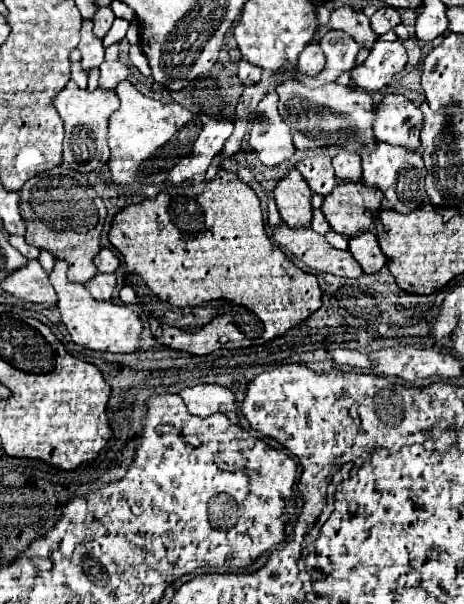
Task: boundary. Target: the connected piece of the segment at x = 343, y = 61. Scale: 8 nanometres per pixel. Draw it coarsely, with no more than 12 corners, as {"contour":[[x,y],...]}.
{"contour":[[331,30],[319,44],[323,74],[297,76],[311,88],[335,82],[355,66],[359,46],[347,32]]}

